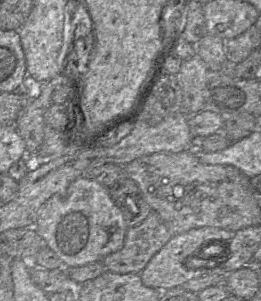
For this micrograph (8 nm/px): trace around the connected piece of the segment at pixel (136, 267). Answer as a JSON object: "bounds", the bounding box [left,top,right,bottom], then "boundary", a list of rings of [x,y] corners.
{"bounds":[102,210,172,274],"boundary":[[[152,210],[143,222],[127,228],[122,248],[105,256],[102,263],[106,271],[139,274],[172,236],[161,217]]]}

